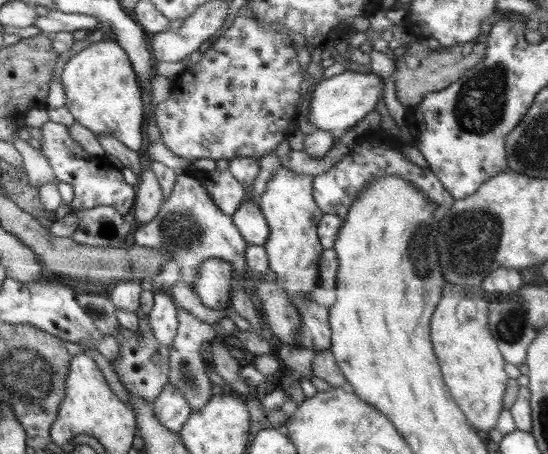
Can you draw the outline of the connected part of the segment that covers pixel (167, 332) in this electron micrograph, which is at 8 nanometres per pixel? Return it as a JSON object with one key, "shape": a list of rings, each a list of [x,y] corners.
{"shape":[[[155,291],[152,310],[147,314],[150,320],[152,336],[168,348],[176,336],[179,320],[177,304],[168,291]]]}

